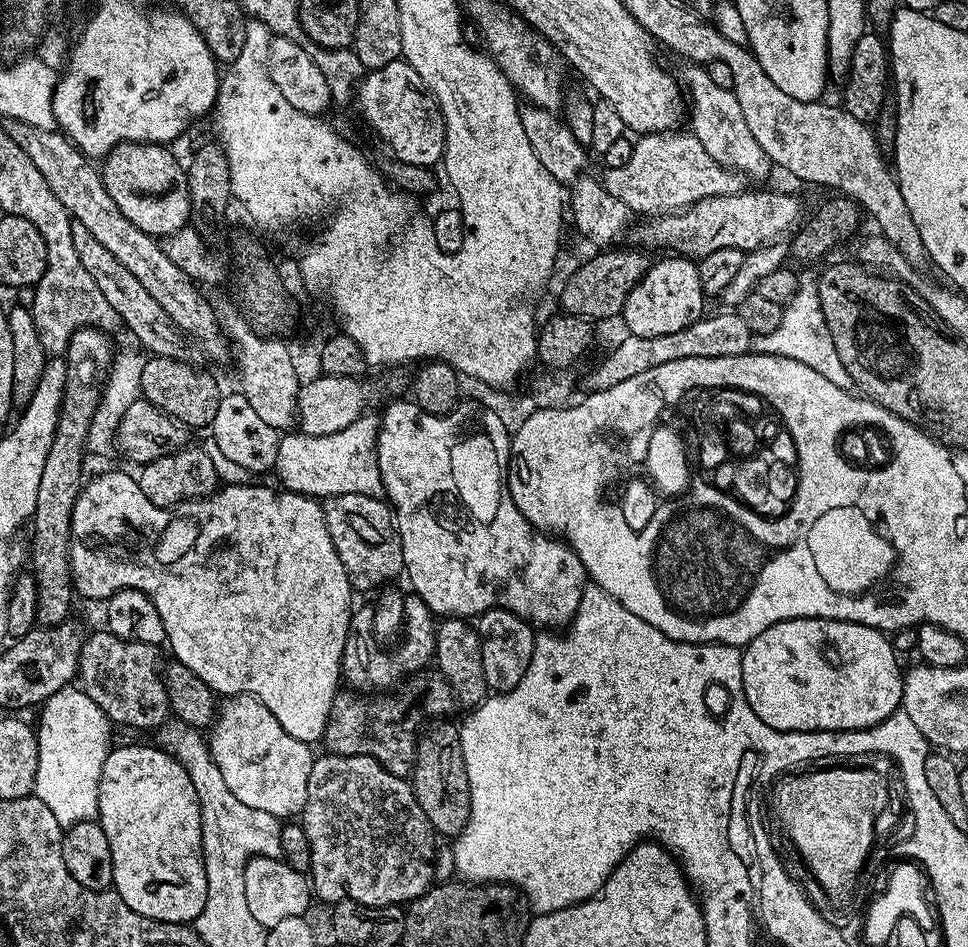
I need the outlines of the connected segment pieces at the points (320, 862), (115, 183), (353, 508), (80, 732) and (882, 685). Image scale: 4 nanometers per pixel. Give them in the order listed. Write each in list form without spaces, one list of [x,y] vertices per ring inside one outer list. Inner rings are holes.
[[[331,754],[317,755],[312,762],[308,779],[308,797],[302,813],[302,827],[306,834],[306,842],[310,842],[310,888],[317,901],[326,905],[337,904],[340,900],[353,900],[366,906],[381,908],[387,904],[407,905],[418,896],[423,896],[430,886],[428,878],[432,874],[432,836],[434,829],[429,824],[422,806],[418,806],[418,798],[413,792],[411,783],[405,778],[388,773],[374,757],[370,756],[337,756]]]
[[[123,141],[105,155],[100,173],[120,213],[146,236],[161,237],[185,227],[191,217],[187,173],[182,164],[159,144]]]
[[[344,494],[329,497],[323,503],[324,521],[335,552],[342,560],[353,591],[370,590],[391,583],[404,569],[400,536],[396,533],[391,507],[379,497]]]
[[[69,686],[58,690],[44,701],[39,712],[40,762],[36,771],[35,796],[42,802],[46,802],[46,806],[50,806],[50,814],[54,814],[54,818],[58,818],[61,826],[75,824],[78,820],[96,820],[98,802],[94,799],[94,790],[100,784],[102,766],[114,747],[114,741],[112,741],[114,725],[112,721],[98,706],[98,702],[90,699],[85,694],[84,689],[79,686]]]
[[[806,618],[805,620],[783,620],[758,634],[743,649],[740,665],[742,666],[742,686],[744,687],[744,697],[746,702],[774,730],[782,734],[794,732],[853,732],[859,728],[872,728],[880,724],[886,718],[890,718],[901,707],[904,699],[904,672],[900,664],[896,661],[896,652],[892,649],[892,644],[887,635],[878,628],[871,628],[865,624],[855,624],[849,620],[817,620],[816,618]]]

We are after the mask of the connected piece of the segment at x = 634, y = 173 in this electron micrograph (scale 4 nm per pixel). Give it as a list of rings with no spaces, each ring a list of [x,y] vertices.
[[[644,134],[633,143],[630,162],[621,168],[608,168],[602,176],[604,188],[626,205],[629,213],[644,212],[640,214],[663,214],[673,210],[687,207],[702,198],[723,196],[729,191],[729,173],[710,154],[706,154],[706,146],[697,136],[685,134]]]

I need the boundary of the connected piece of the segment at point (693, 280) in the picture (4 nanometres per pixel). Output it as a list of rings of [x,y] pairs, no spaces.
[[[675,254],[664,259],[668,260],[660,260],[657,264],[655,261],[649,267],[648,273],[640,277],[626,298],[622,321],[631,335],[658,338],[662,334],[675,334],[705,315],[706,298],[702,294],[702,282],[698,282],[696,264]]]

